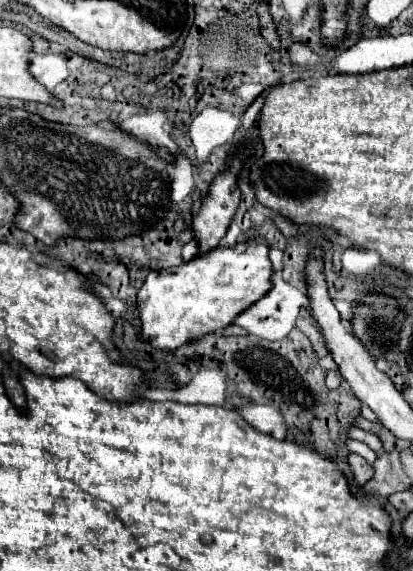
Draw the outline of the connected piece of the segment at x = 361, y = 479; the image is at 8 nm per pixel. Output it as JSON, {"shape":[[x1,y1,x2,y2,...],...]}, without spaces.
{"shape":[[350,454,348,464,350,464,352,472,354,472,354,480,356,480,358,486,364,486,374,476,374,468,358,454]]}

